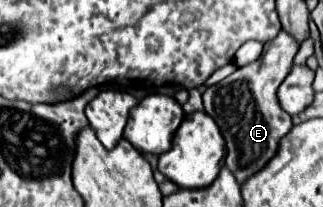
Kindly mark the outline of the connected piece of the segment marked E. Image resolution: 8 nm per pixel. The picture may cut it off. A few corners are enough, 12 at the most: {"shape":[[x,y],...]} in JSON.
{"shape":[[281,30],[259,66],[203,92],[239,184],[293,128],[277,102],[299,44]]}

